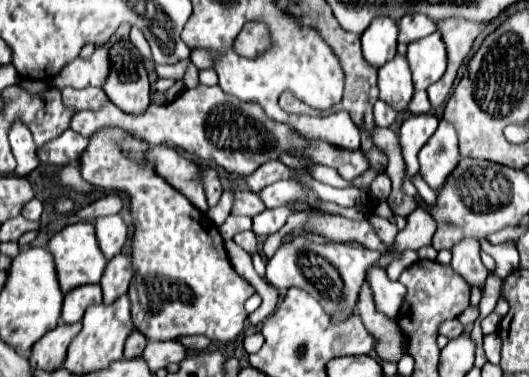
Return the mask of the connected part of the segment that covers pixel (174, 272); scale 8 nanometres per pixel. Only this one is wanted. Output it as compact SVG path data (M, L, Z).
M103 128L91 136L91 144L87 152L81 156L81 174L89 184L101 186L105 190L123 190L131 202L131 214L135 220L135 234L133 234L133 284L131 288L135 294L131 298L131 316L135 328L149 340L149 342L163 342L163 340L179 340L181 336L189 334L203 334L213 342L229 344L233 342L243 326L247 312L243 308L245 300L255 294L251 284L243 280L231 266L227 258L227 250L223 246L223 238L211 218L197 210L181 192L171 188L161 176L155 176L151 168L145 164L131 164L131 160L123 158L119 152L119 140L129 136L129 132L119 132L117 128Z

